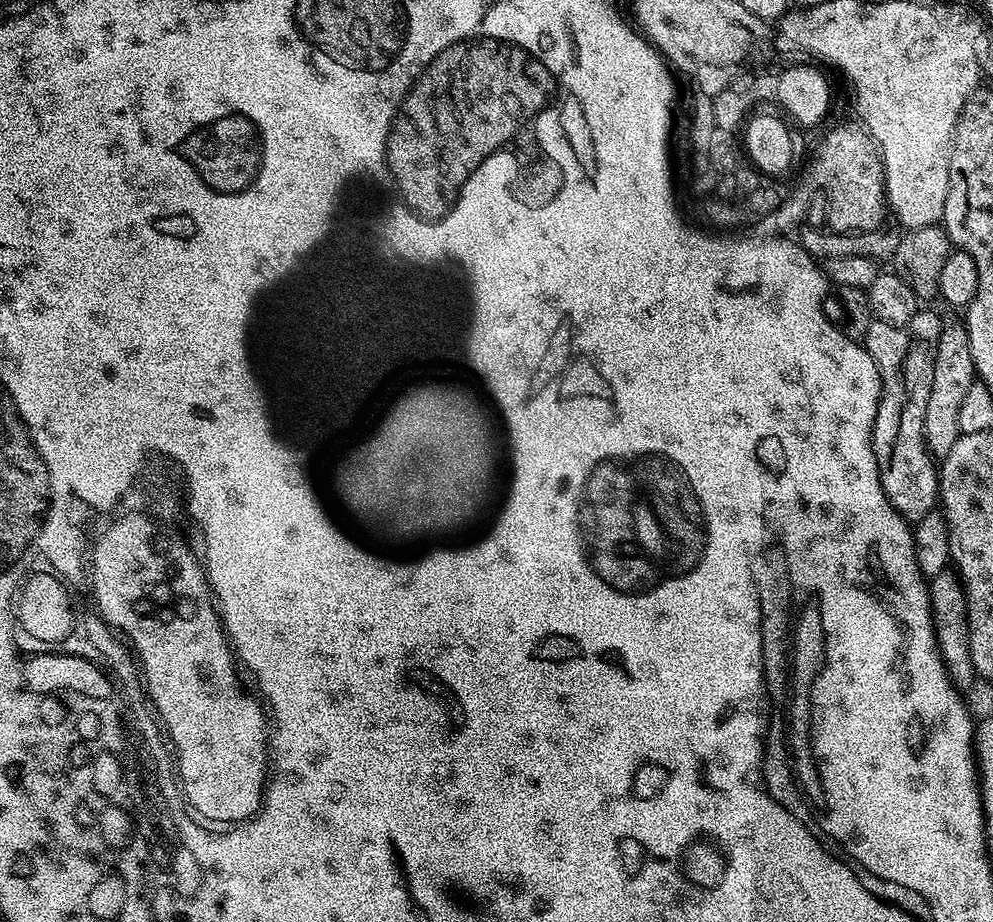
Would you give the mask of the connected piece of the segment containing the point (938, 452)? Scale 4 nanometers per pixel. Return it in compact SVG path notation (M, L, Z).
M963 319L948 320L941 326L940 337L937 338L936 344L934 340L934 351L931 356L930 402L926 402L924 441L933 457L942 458L950 454L954 442L958 442L958 438L962 435L958 426L958 413L970 386L977 383L974 358L970 354L970 338L966 338L966 326Z

